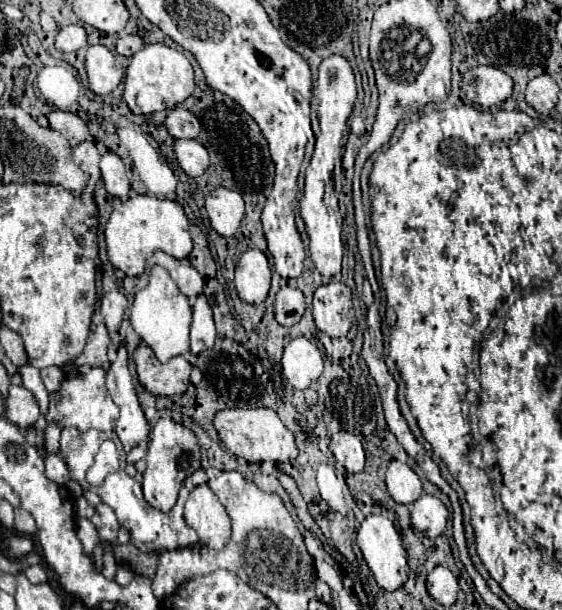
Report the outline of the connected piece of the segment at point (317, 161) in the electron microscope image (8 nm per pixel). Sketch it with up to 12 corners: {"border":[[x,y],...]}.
{"border":[[350,63],[318,67],[318,121],[300,215],[316,271],[342,265],[334,161],[354,101]]}

